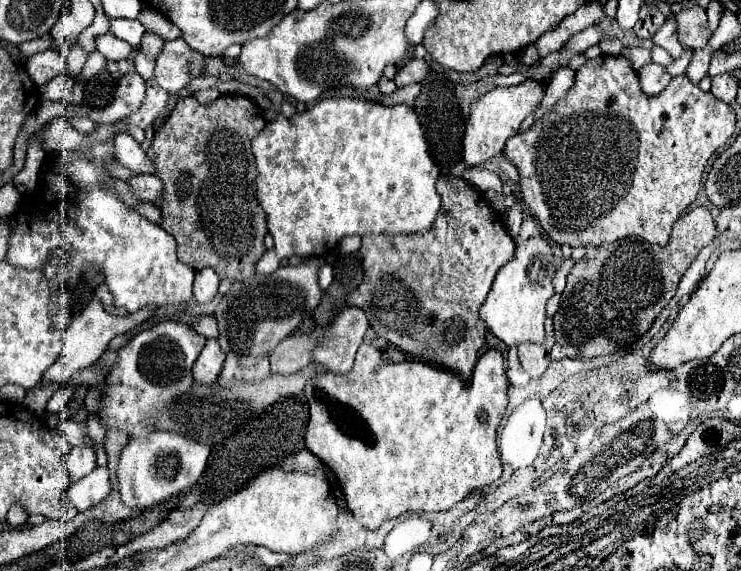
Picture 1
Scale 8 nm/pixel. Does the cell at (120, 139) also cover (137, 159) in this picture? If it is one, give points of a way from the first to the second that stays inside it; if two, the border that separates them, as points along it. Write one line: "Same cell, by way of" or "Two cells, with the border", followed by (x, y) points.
Same cell, by way of (133, 159)

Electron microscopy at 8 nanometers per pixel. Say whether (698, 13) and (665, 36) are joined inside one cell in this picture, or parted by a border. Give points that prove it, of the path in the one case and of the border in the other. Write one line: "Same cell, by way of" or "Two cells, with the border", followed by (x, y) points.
Two cells, with the border (673, 16), (676, 22), (676, 33), (679, 42), (683, 44), (683, 46), (694, 48), (694, 50)

